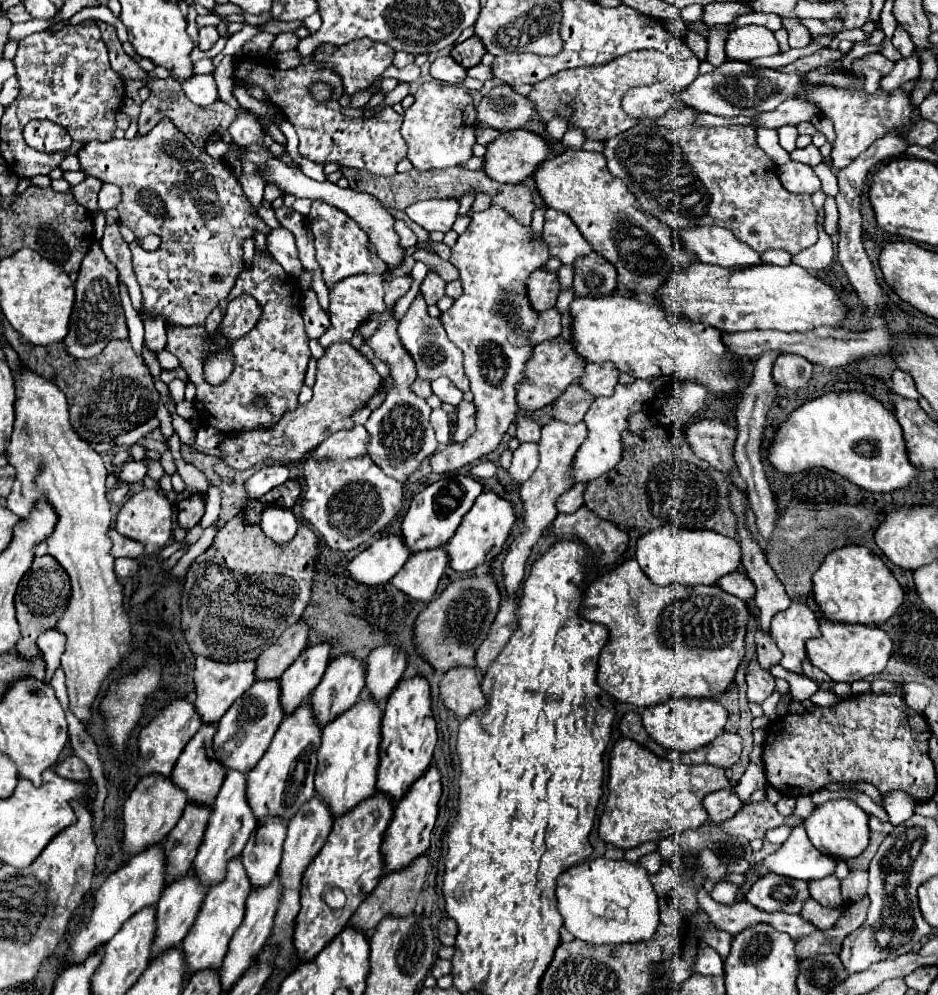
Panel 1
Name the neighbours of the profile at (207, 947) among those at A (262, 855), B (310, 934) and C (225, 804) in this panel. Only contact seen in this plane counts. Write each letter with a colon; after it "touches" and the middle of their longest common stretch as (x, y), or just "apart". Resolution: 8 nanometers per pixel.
A: touches (244, 873)
B: apart
C: touches (226, 873)

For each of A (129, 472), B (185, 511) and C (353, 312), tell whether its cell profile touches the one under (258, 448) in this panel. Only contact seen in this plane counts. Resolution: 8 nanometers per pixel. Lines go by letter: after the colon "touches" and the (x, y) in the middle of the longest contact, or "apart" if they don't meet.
A: apart
B: apart
C: touches (337, 342)

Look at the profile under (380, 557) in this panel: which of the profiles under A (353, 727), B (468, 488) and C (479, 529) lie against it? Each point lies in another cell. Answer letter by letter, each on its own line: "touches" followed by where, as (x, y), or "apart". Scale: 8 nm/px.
A: apart
B: touches (405, 545)
C: apart

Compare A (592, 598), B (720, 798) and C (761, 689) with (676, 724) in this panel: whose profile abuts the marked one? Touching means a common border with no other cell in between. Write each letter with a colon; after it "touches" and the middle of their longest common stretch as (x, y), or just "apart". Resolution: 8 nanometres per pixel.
A: touches (678, 696)
B: apart
C: apart

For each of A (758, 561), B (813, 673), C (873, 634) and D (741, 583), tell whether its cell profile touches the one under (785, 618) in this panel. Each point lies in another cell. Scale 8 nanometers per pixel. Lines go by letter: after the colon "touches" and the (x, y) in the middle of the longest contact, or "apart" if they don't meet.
A: touches (777, 613)
B: touches (802, 666)
C: touches (810, 638)
D: apart

